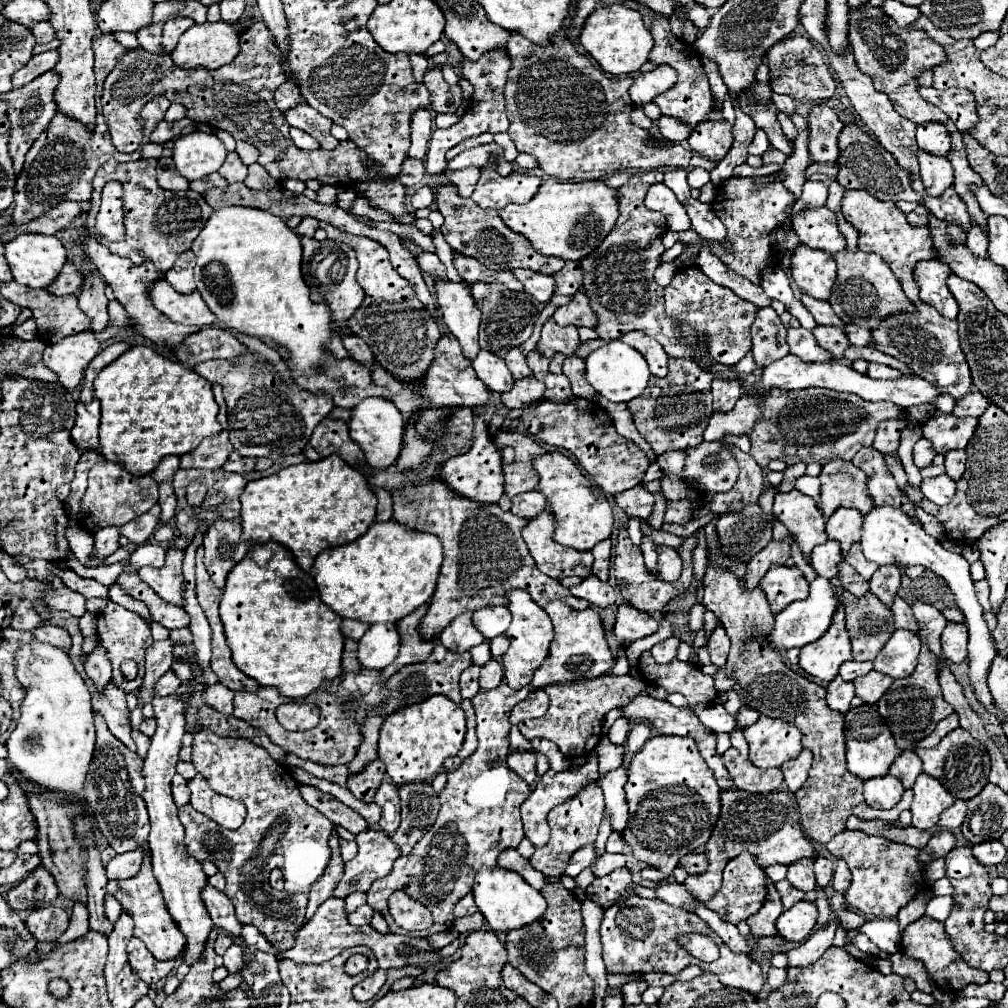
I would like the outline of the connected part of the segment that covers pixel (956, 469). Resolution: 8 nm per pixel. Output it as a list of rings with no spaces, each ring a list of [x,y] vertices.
[[[948,451],[944,457],[946,457],[946,461],[944,461],[944,465],[946,465],[946,475],[948,475],[950,479],[958,481],[958,479],[962,477],[962,473],[964,473],[966,453],[964,453],[964,451]]]

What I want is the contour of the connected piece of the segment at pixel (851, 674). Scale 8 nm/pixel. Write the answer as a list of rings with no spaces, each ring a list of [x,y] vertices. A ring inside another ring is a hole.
[[[846,661],[840,665],[840,677],[844,681],[854,681],[860,675],[872,671],[872,661]]]

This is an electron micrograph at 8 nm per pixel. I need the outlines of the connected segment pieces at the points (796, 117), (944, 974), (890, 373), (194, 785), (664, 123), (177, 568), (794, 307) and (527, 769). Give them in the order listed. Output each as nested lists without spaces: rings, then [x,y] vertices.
[[[792,113],[790,119],[798,129],[798,135],[794,139],[796,151],[794,151],[792,157],[786,159],[786,163],[782,165],[782,169],[776,175],[780,177],[784,187],[793,195],[796,195],[796,199],[798,199],[802,193],[802,185],[804,185],[802,173],[804,173],[804,169],[808,165],[808,129],[806,129],[808,123],[800,113]]]
[[[920,917],[916,923],[910,923],[904,933],[902,933],[902,941],[900,941],[900,947],[902,951],[912,957],[912,959],[918,959],[924,963],[928,975],[932,977],[932,981],[936,983],[936,987],[944,989],[944,991],[960,991],[964,989],[966,985],[970,983],[988,983],[988,973],[982,971],[982,969],[974,969],[970,967],[956,951],[954,951],[954,945],[948,937],[948,933],[944,931],[944,923],[936,921],[936,919],[930,919],[930,917]]]
[[[870,363],[868,367],[868,377],[872,379],[900,379],[904,373],[898,369],[892,369],[888,365],[880,365],[880,363]]]
[[[200,773],[188,781],[188,787],[192,793],[190,803],[192,807],[196,807],[196,811],[208,815],[225,829],[236,830],[240,827],[247,813],[246,807],[240,801],[212,791],[208,781]]]
[[[662,115],[656,125],[660,129],[660,135],[666,137],[668,141],[672,141],[672,143],[680,143],[680,141],[688,139],[690,131],[692,131],[688,123],[680,121],[680,119],[674,119],[674,117],[668,117],[668,115]]]
[[[166,549],[164,567],[140,567],[138,577],[148,583],[160,597],[164,597],[172,605],[184,603],[184,575],[182,575],[182,557],[180,549]]]
[[[772,265],[762,273],[762,283],[760,287],[764,289],[764,293],[770,299],[778,299],[786,305],[786,309],[802,323],[804,329],[812,331],[816,327],[816,321],[812,319],[812,315],[806,311],[806,307],[794,297],[792,289],[790,289],[790,281],[786,277],[786,273],[780,269],[780,265]]]
[[[512,751],[508,755],[508,767],[522,777],[528,785],[534,783],[536,779],[536,755],[532,755],[530,751]]]

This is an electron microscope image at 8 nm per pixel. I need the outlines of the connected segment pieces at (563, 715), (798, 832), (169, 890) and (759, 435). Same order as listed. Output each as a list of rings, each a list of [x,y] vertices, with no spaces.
[[[602,675],[598,679],[586,681],[586,683],[570,683],[570,685],[548,685],[544,687],[546,695],[550,697],[548,711],[538,719],[528,719],[518,725],[520,733],[527,739],[534,738],[550,739],[558,745],[560,753],[564,757],[572,755],[588,755],[594,751],[598,741],[602,739],[602,723],[604,715],[612,707],[624,707],[630,701],[634,701],[638,695],[648,693],[648,683],[644,679],[624,675],[624,677],[612,677]]]
[[[724,789],[720,791],[720,817],[712,829],[712,835],[706,843],[706,857],[708,867],[704,873],[696,873],[686,877],[684,885],[696,899],[708,901],[722,883],[722,871],[724,865],[740,855],[742,851],[748,851],[756,855],[760,865],[766,869],[774,863],[794,863],[804,857],[814,857],[814,847],[810,841],[806,841],[802,829],[800,829],[800,813],[796,807],[796,801],[786,791],[774,791],[774,793],[748,793],[740,789]]]
[[[176,659],[172,663],[172,671],[176,677],[182,681],[180,687],[188,693],[188,697],[182,697],[178,693],[160,697],[156,695],[152,699],[154,705],[154,719],[158,723],[158,729],[152,737],[152,745],[148,749],[148,755],[144,759],[144,779],[146,779],[146,791],[142,793],[148,813],[150,813],[150,835],[148,835],[148,845],[152,849],[152,867],[154,867],[154,877],[160,883],[160,889],[164,893],[164,901],[168,911],[174,915],[172,919],[178,923],[180,931],[184,931],[188,943],[186,943],[186,961],[194,963],[208,939],[208,933],[212,929],[212,919],[200,899],[200,887],[204,887],[206,875],[202,871],[202,863],[196,861],[192,855],[188,855],[184,847],[184,827],[178,821],[176,815],[176,803],[172,801],[170,793],[170,781],[176,773],[176,763],[178,763],[178,751],[182,737],[186,733],[186,717],[184,717],[184,707],[188,705],[190,699],[190,683],[194,681],[192,665],[188,661]]]
[[[810,387],[810,389],[800,389],[800,391],[784,391],[784,389],[772,389],[768,393],[768,399],[764,403],[764,413],[760,413],[760,423],[752,429],[750,441],[752,449],[750,455],[756,459],[756,463],[764,469],[770,459],[782,459],[784,463],[792,465],[798,461],[804,463],[828,463],[830,459],[844,459],[850,461],[860,447],[870,447],[876,435],[876,429],[882,421],[886,419],[900,419],[904,415],[902,407],[896,407],[890,401],[864,401],[858,395],[852,393],[838,393],[838,391],[828,391],[820,387]]]

